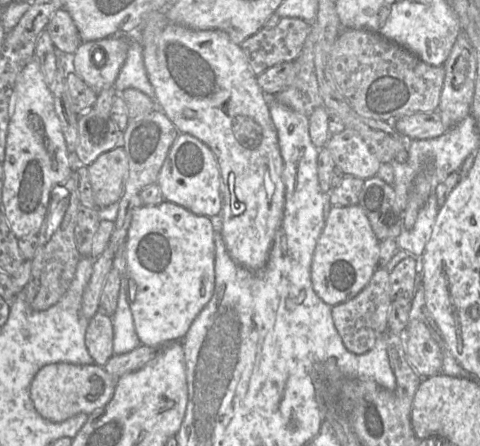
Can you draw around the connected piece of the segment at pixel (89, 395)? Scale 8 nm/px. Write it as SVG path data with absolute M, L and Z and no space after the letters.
M53 363L43 366L30 385L30 397L40 416L51 422L62 422L78 413L91 414L112 398L116 380L100 365Z

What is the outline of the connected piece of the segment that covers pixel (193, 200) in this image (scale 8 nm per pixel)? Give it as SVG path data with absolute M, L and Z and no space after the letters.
M179 133L161 166L157 184L165 201L181 205L196 215L217 221L222 210L222 179L214 153L201 140Z

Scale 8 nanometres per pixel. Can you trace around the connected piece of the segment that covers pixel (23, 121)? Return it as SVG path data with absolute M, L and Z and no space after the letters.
M33 59L16 79L3 161L1 211L17 239L38 233L52 187L64 181L72 172L72 159L54 109L52 92L38 61Z

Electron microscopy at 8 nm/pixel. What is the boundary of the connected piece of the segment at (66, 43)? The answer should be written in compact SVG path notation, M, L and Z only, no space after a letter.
M59 9L46 27L54 46L66 53L75 53L82 42L78 29L65 9Z

